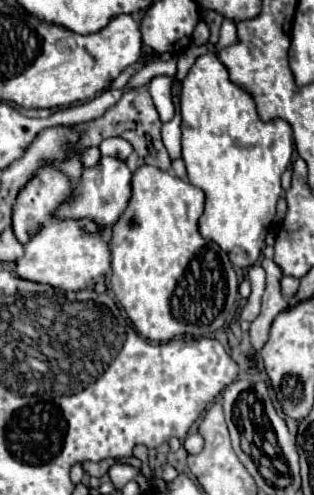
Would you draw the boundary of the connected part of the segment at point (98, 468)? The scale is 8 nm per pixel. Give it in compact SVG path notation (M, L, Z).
M86 461L82 467L84 467L84 471L90 475L90 477L102 477L102 475L106 475L108 473L108 469L110 469L110 465L112 465L114 461L102 461L102 463L92 463L92 461Z

